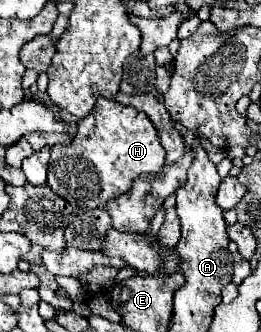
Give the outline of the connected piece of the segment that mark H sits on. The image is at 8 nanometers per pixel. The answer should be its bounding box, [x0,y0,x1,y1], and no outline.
[48,96,166,208]

